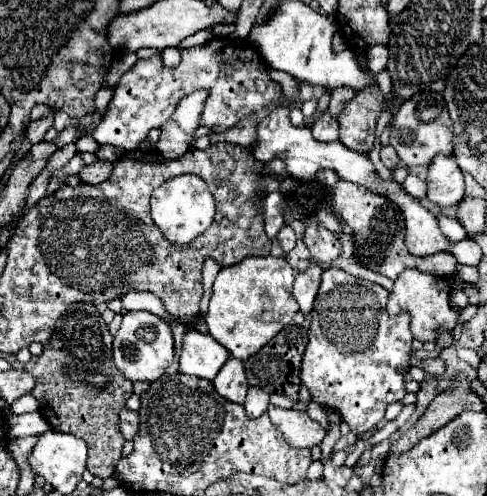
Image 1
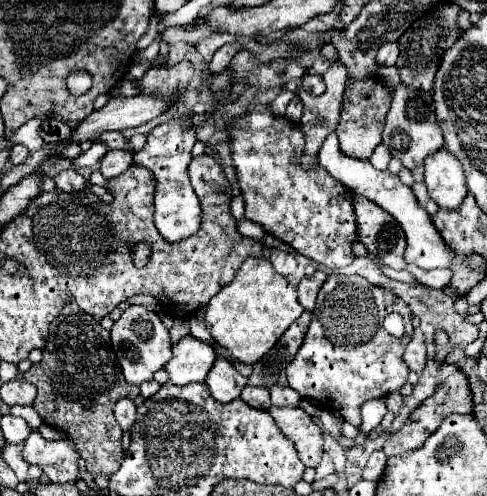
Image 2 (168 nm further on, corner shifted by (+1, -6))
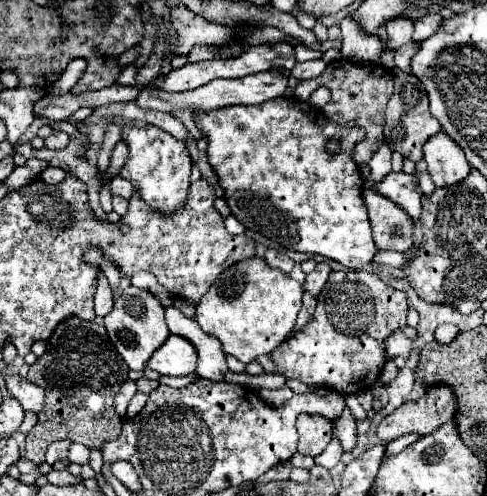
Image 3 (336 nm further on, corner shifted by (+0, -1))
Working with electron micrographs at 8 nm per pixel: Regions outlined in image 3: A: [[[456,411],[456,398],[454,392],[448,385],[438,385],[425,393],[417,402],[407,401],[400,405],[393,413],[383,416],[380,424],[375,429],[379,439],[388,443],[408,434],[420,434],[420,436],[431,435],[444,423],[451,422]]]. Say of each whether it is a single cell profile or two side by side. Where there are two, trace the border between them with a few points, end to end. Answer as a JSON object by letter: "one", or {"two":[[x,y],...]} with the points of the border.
{"A":"one"}

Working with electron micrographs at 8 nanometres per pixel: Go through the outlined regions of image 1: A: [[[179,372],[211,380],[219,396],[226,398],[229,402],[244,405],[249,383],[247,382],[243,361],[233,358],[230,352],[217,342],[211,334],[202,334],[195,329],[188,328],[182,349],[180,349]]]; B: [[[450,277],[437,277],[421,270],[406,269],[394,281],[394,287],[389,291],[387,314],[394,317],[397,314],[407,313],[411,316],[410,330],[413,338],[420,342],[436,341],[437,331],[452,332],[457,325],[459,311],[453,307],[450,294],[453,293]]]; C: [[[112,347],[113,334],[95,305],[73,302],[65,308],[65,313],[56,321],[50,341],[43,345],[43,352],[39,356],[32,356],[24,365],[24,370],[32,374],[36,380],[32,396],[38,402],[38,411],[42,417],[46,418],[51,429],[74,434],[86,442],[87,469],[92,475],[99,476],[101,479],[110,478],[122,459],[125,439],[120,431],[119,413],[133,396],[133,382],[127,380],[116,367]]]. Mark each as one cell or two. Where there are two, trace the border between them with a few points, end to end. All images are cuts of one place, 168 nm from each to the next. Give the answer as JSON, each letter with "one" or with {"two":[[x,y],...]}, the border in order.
{"A":{"two":[[230,354],[219,368],[211,381]]},"B":"one","C":"one"}

